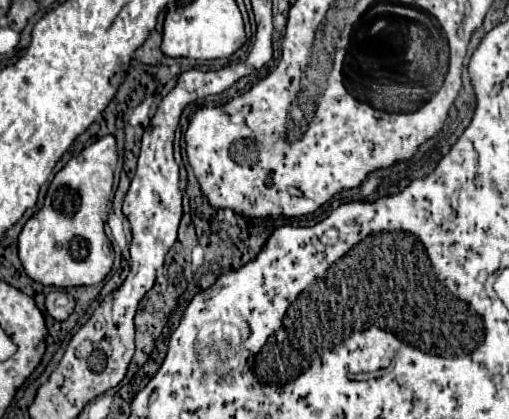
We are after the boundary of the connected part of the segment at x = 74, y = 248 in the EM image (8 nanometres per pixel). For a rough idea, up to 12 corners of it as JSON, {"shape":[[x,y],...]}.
{"shape":[[117,148],[73,156],[19,234],[25,272],[57,288],[99,284]]}

